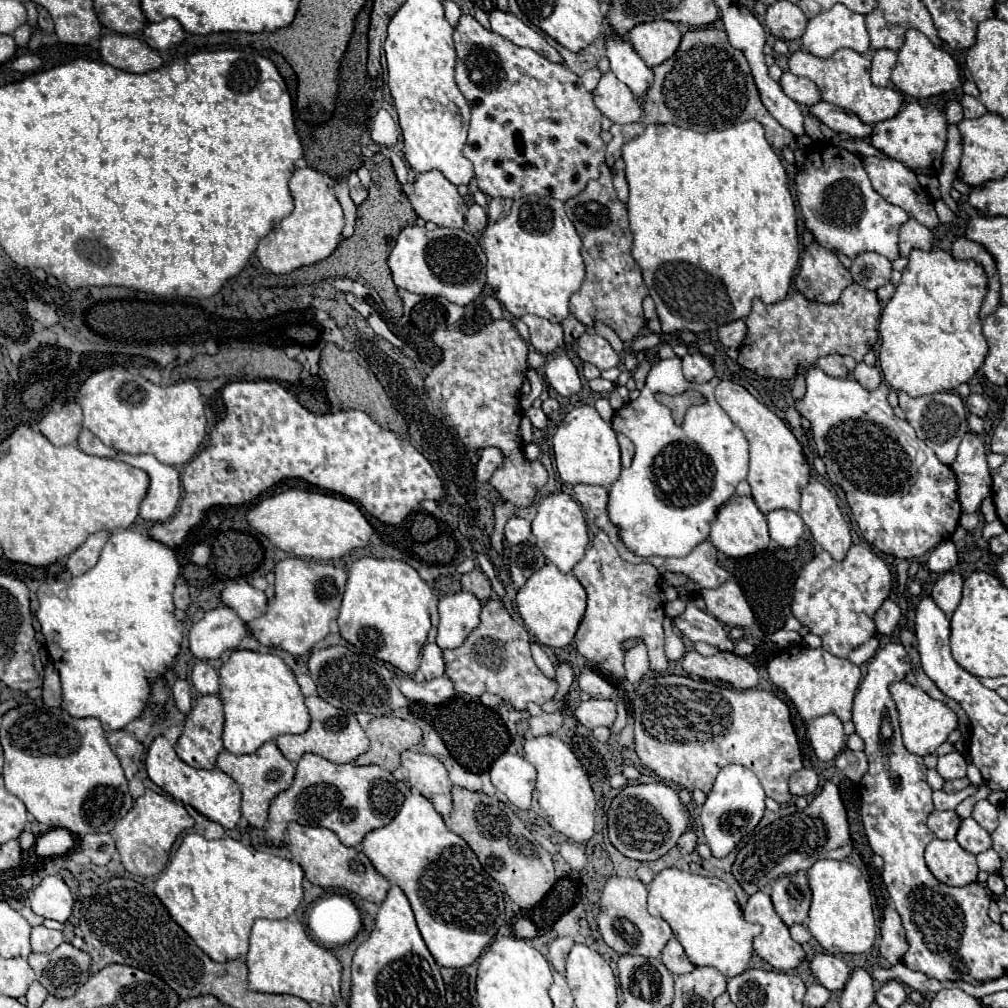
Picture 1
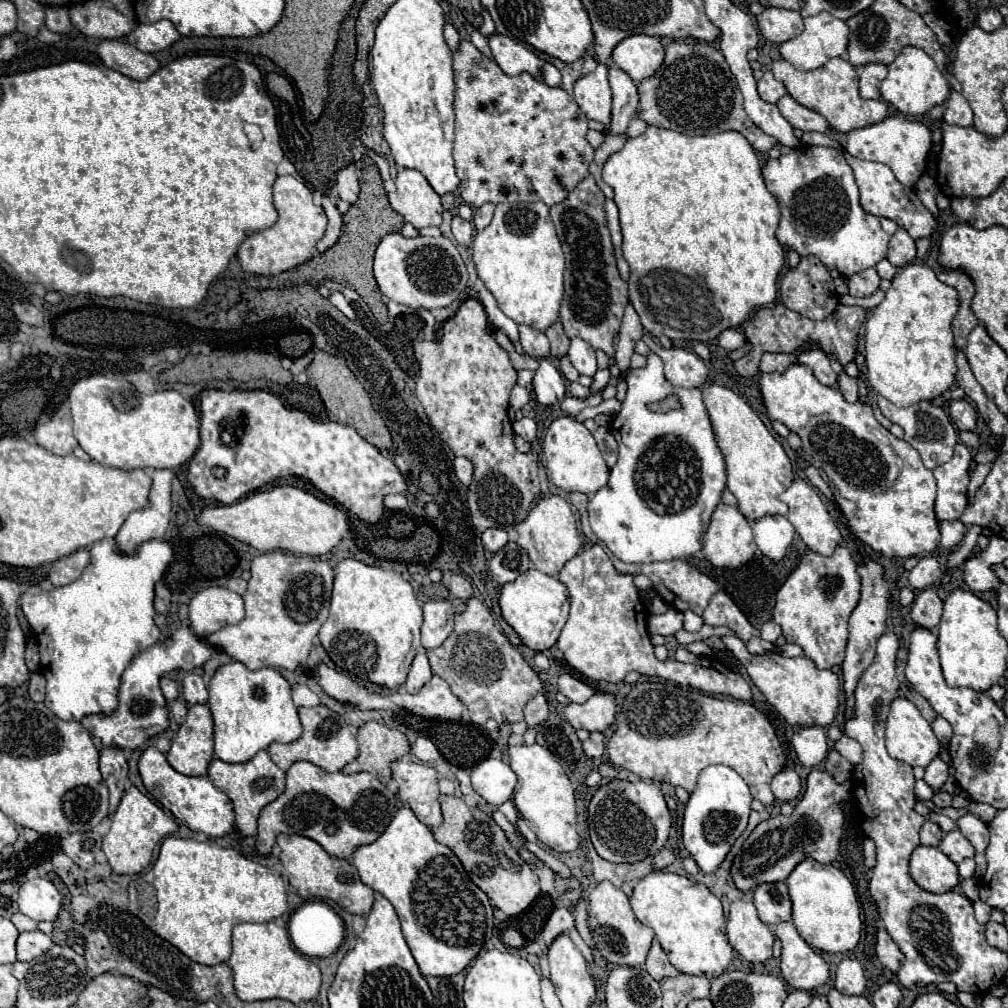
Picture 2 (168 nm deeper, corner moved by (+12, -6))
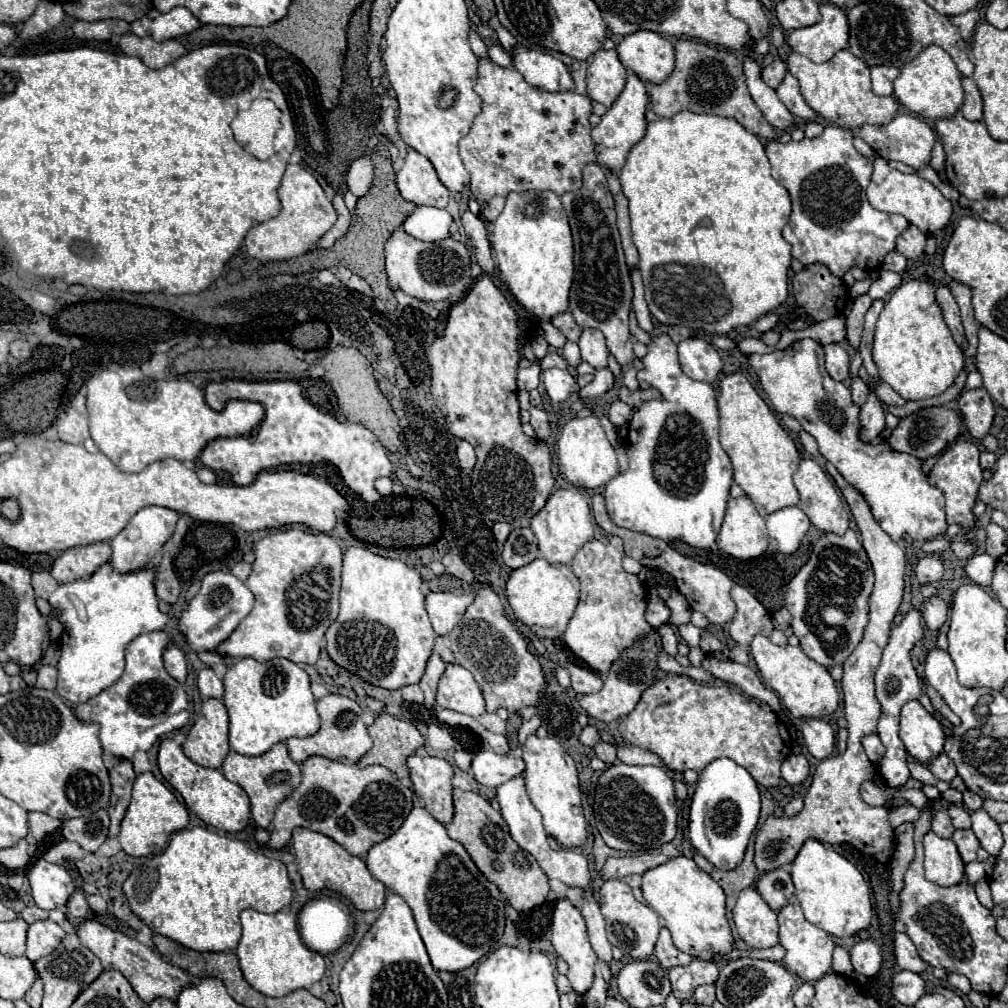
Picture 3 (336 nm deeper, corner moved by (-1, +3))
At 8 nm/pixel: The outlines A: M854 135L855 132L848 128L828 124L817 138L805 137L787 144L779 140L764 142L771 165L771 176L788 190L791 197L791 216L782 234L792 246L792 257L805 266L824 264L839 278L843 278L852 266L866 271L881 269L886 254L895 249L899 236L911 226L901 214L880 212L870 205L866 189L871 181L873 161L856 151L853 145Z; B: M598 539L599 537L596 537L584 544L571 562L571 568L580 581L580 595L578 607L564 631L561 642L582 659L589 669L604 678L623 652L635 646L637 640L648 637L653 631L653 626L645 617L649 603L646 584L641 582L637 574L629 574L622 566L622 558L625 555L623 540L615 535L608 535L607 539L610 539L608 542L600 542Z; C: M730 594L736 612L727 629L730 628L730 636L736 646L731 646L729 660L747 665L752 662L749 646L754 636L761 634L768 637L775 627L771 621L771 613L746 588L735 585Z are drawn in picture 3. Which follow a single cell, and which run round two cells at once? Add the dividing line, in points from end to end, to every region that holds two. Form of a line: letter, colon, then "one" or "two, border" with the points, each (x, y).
A: one
B: one
C: one

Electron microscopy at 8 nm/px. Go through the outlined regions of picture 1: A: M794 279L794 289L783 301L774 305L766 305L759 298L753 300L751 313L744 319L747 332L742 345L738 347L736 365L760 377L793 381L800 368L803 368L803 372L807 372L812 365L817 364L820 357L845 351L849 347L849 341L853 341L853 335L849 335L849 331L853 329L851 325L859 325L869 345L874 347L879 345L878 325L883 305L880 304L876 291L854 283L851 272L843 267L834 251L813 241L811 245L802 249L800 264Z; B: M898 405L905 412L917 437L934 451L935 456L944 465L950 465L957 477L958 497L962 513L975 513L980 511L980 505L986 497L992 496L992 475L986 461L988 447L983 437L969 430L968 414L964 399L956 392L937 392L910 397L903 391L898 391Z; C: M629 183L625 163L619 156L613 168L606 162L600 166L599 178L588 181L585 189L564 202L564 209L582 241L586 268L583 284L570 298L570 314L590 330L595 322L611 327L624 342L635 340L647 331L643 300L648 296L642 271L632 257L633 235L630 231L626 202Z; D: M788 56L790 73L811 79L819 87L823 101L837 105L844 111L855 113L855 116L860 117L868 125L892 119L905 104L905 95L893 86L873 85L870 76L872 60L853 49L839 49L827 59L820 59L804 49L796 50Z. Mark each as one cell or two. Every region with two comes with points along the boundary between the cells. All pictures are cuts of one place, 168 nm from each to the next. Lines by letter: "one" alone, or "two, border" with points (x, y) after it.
A: two, border (853, 282), (840, 293), (835, 302), (830, 303), (809, 299), (794, 289)
B: two, border (969, 430), (960, 440), (957, 454), (950, 465)
C: two, border (612, 168), (612, 185), (617, 197), (625, 203)
D: one

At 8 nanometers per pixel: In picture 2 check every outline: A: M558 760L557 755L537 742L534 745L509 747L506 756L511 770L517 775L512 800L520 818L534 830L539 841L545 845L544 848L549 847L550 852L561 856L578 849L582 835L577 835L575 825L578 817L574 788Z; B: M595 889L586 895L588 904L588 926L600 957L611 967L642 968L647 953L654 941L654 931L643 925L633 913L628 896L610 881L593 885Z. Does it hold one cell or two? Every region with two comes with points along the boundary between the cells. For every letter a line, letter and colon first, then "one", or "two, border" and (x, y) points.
A: one
B: one

